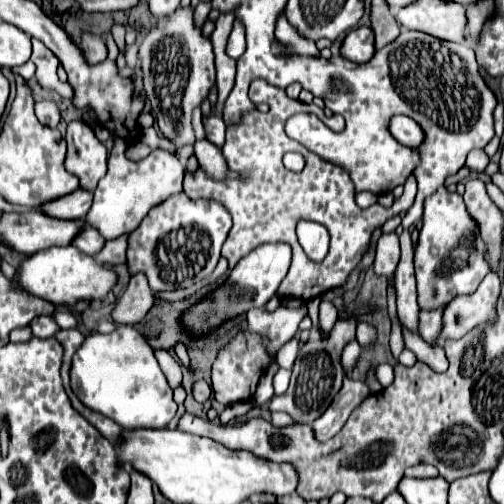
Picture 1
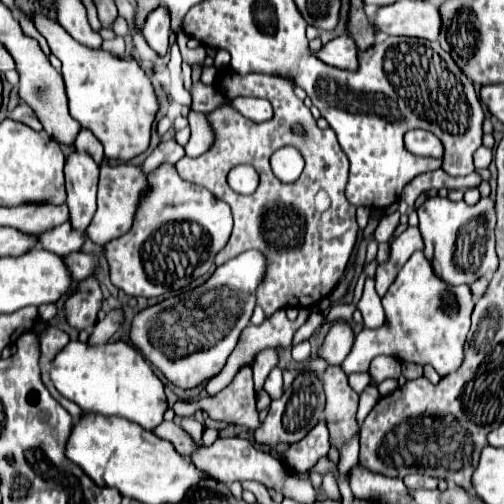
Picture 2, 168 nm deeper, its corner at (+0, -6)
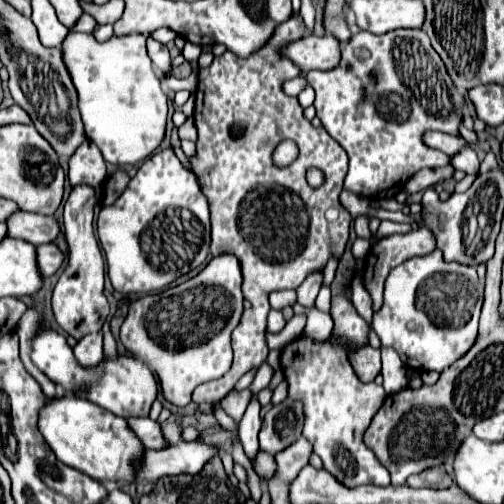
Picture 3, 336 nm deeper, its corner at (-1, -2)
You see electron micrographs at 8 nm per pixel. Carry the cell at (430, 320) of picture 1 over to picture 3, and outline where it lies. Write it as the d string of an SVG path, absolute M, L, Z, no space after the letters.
M438 249L424 257L412 257L398 265L394 271L390 271L384 287L384 305L374 313L372 329L380 337L382 347L392 347L406 367L418 371L432 369L442 373L452 363L462 359L476 340L482 291L484 287L478 281L476 269L464 267L460 263L444 263Z

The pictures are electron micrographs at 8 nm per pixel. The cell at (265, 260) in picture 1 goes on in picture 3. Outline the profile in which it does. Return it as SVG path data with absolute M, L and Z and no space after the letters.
M226 253L214 257L190 281L130 301L128 317L120 327L120 341L156 371L164 397L184 407L192 401L192 391L198 385L220 379L230 369L230 335L242 313L242 267L236 255Z

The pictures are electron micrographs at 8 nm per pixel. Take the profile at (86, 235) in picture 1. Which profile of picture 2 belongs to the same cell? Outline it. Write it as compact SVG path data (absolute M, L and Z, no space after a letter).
M61 223L59 227L53 227L49 231L43 231L37 235L37 243L55 253L55 255L67 255L73 251L79 251L83 245L83 235L77 233L75 229L71 229L69 223Z

